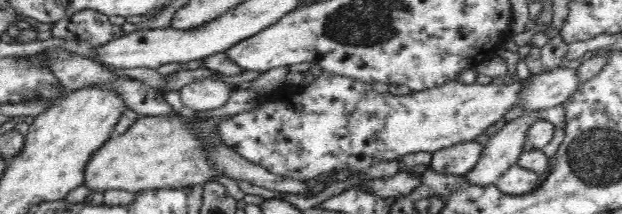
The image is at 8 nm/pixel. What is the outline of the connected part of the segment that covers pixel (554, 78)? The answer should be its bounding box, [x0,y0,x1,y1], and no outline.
[519,68,582,110]

